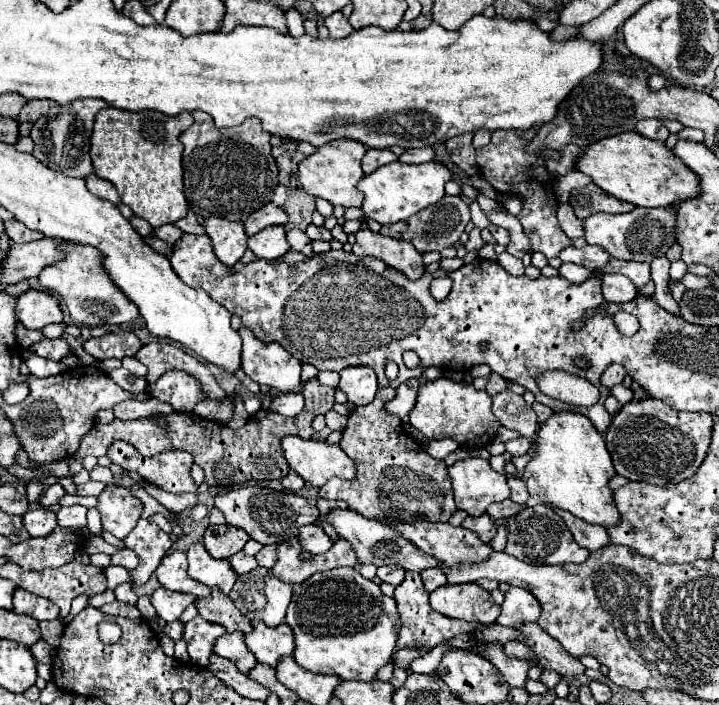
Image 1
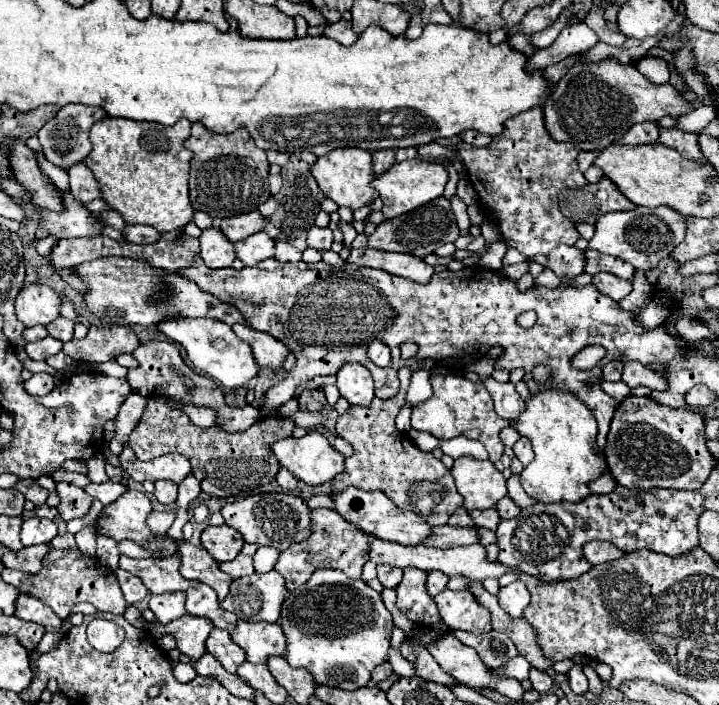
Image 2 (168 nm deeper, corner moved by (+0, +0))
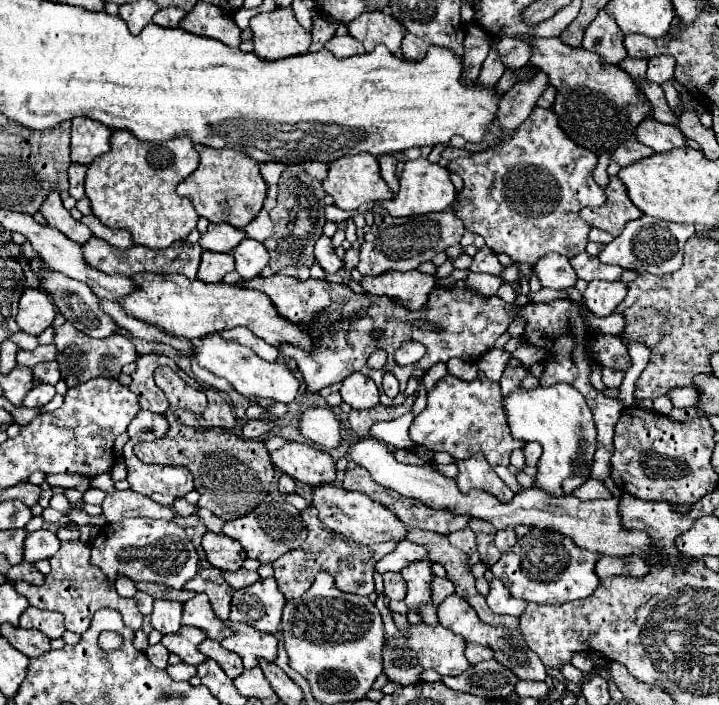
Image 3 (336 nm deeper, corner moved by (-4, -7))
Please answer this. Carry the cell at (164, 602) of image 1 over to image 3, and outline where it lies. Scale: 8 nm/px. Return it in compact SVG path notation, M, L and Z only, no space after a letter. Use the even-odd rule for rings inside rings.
M154 600L152 612L152 628L160 630L162 634L176 632L182 624L182 604L172 600Z

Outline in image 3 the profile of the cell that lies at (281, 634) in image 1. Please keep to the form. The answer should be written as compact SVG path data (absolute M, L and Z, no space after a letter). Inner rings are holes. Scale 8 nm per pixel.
M230 622L228 626L234 630L232 636L228 636L224 642L220 642L226 650L236 652L242 662L244 668L254 668L258 666L258 660L264 658L268 662L276 660L276 652L278 652L278 640L274 634L268 632L260 632L248 624L242 622Z

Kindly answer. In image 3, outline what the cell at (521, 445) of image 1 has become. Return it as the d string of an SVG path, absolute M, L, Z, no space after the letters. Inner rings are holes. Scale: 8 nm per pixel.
M526 442L524 454L526 454L526 466L536 466L536 462L538 462L538 458L542 454L542 448L536 442Z

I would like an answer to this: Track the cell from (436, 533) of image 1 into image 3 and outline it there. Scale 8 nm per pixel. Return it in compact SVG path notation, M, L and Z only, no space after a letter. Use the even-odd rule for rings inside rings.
M322 484L314 488L314 496L312 496L312 506L318 510L320 520L334 532L342 534L344 538L358 542L358 544L380 544L380 542L388 542L388 540L404 540L404 532L408 532L406 524L388 508L384 508L382 504L376 504L376 500L372 500L370 496L364 496L360 492L348 492L344 488L338 488L334 484Z

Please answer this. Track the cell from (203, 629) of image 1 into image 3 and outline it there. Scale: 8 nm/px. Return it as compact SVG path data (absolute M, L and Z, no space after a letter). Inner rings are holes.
M182 626L182 628L180 628L178 632L174 632L174 634L164 634L160 642L162 642L170 652L178 654L178 656L182 658L182 662L198 666L198 664L202 664L202 662L206 660L206 656L198 650L198 646L200 646L200 642L202 642L204 638L206 638L206 632L204 632L204 630L192 628L192 626Z

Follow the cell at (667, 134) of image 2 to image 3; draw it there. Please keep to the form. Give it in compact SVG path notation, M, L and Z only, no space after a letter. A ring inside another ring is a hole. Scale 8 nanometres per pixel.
M646 118L636 128L636 138L650 146L654 152L668 152L672 148L686 148L686 136L674 124L662 124L654 118Z

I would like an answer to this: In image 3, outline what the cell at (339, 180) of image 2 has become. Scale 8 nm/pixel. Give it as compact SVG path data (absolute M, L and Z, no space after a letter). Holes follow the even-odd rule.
M358 154L358 156L344 156L330 164L328 176L322 182L326 194L334 198L334 204L342 210L358 210L366 202L378 202L392 198L388 184L382 180L378 172L378 160L372 154Z

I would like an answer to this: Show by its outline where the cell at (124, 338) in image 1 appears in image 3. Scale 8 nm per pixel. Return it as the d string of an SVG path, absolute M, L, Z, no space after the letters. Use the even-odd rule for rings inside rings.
M68 322L56 328L54 346L58 348L56 362L60 364L62 376L66 378L68 386L78 386L78 384L86 382L86 380L98 378L98 376L114 376L116 378L124 364L136 362L136 358L138 358L138 354L134 350L134 344L132 344L132 340L128 336L112 334L108 338L96 340L96 338L90 338L88 334L76 330L74 324L68 324Z

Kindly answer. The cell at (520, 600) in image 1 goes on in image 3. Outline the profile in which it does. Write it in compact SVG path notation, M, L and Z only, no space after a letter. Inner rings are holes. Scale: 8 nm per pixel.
M494 578L494 580L490 582L490 592L488 592L486 600L488 600L488 606L490 606L490 610L492 610L494 614L522 616L524 608L528 606L526 600L514 598L514 596L508 592L508 588L504 588L504 584L502 584L498 578Z

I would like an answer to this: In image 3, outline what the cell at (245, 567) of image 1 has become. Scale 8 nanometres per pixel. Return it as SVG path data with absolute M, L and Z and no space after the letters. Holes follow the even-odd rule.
M240 568L240 570L236 570L236 572L224 572L224 578L226 578L226 582L228 582L234 590L244 588L244 586L250 586L250 584L254 584L256 580L260 580L258 572L252 572L252 570L246 570L246 568Z

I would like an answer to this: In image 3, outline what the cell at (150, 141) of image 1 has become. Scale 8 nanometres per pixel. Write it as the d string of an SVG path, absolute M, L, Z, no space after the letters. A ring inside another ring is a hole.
M112 132L110 150L96 156L86 174L86 196L94 216L110 228L130 230L136 244L148 248L168 248L176 240L184 240L198 224L192 202L176 194L176 186L198 168L198 152L192 140L168 140L164 144L148 144L136 140L132 132Z

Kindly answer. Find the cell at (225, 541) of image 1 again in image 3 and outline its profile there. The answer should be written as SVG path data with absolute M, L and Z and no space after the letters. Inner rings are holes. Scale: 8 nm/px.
M206 532L202 538L202 548L206 552L208 562L222 572L226 572L226 570L236 572L242 566L242 562L246 560L246 552L240 546L240 542L228 538L224 534Z

